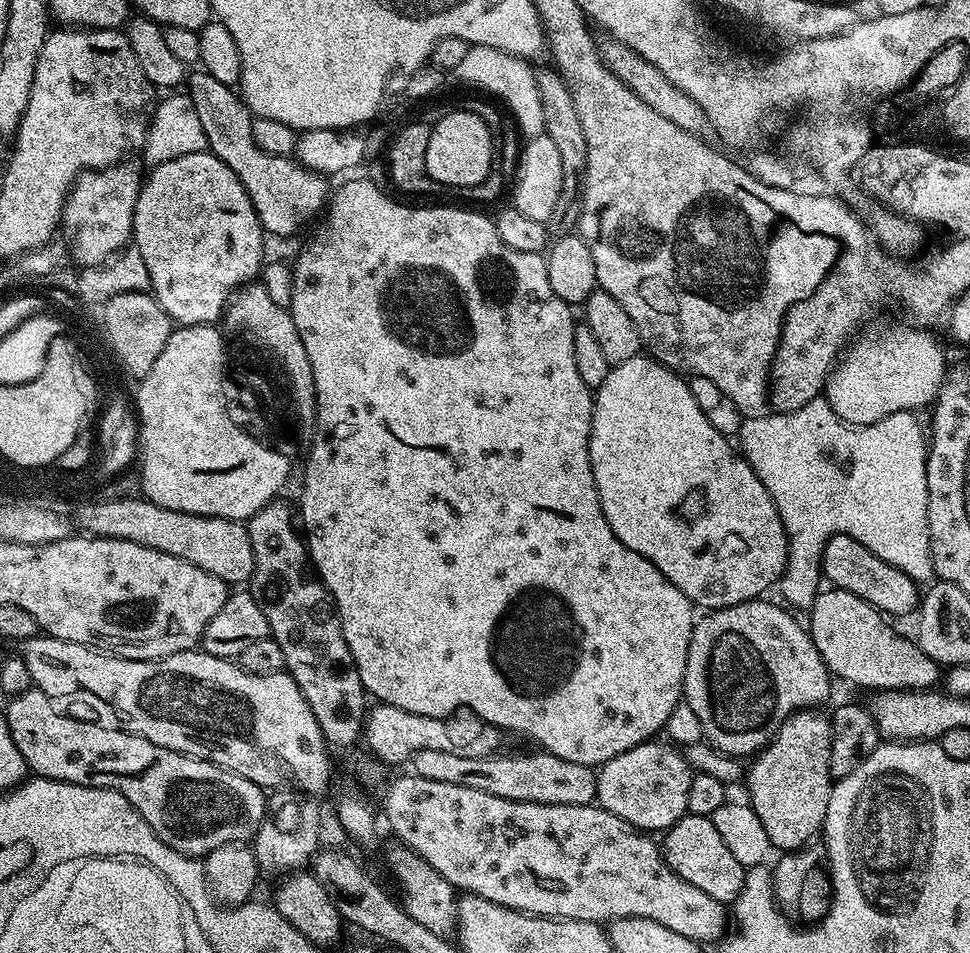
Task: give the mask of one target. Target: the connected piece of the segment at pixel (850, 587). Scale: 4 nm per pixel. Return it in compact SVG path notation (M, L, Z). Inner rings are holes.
M834 534L830 542L826 542L824 553L818 565L819 571L829 580L833 589L841 588L850 594L858 594L870 606L874 606L885 617L908 616L911 617L917 611L922 599L922 592L917 581L912 580L902 570L882 562L878 554L866 550L862 542L850 538L846 534ZM912 612L912 613L911 613Z

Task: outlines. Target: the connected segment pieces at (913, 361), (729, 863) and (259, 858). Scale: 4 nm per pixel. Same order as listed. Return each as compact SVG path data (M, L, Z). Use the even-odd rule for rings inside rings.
M903 322L892 328L876 328L873 332L864 330L847 345L846 351L839 357L838 363L828 375L826 399L846 424L873 424L895 412L916 412L935 405L936 395L944 385L946 363L944 348L931 336L931 331L911 323Z
M684 815L674 827L667 829L662 836L664 861L671 866L690 886L710 894L718 903L728 906L738 898L744 885L745 868L730 854L726 842L714 830L714 822L706 816Z
M292 794L276 805L271 805L270 811L265 815L260 829L254 837L254 851L256 864L261 873L280 872L287 874L303 869L311 861L321 847L320 841L320 808L315 799L304 794Z

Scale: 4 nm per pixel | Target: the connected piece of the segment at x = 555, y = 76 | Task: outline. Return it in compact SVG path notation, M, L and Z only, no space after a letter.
M555 67L535 69L538 82L538 95L542 101L542 122L544 135L554 142L562 161L562 194L558 194L558 203L554 214L547 222L549 237L567 236L580 222L580 197L586 174L586 134L582 134L582 121L578 119L578 110L574 107L574 94L571 87Z

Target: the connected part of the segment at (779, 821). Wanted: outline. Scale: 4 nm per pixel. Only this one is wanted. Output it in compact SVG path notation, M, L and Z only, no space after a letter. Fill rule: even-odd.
M820 710L794 712L776 731L772 742L755 753L753 764L747 765L747 803L758 814L772 848L780 848L781 853L794 852L821 835L834 783L830 774L831 737L832 721L825 713L823 716Z

